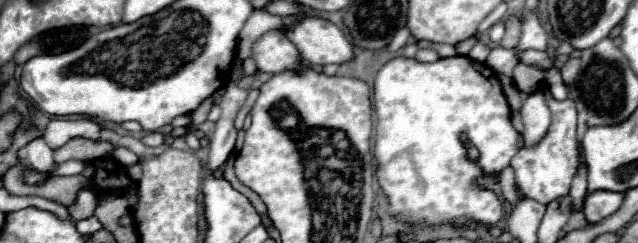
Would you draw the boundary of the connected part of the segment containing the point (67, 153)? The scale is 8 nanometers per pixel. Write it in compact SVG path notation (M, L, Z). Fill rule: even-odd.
M71 138L63 148L55 152L55 162L67 162L67 160L95 160L103 158L105 154L113 154L113 144L107 140L89 140L89 138Z

